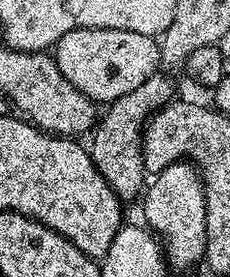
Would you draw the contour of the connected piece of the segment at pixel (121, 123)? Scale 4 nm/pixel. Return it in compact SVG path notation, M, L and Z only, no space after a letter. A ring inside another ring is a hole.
M155 73L143 84L139 84L134 91L127 92L126 96L111 102L94 127L91 136L93 144L89 146L93 163L123 202L135 197L138 199L147 180L145 161L142 159L141 139L144 138L142 126L155 111L161 110L166 103L172 101L174 96L172 82L162 73Z

